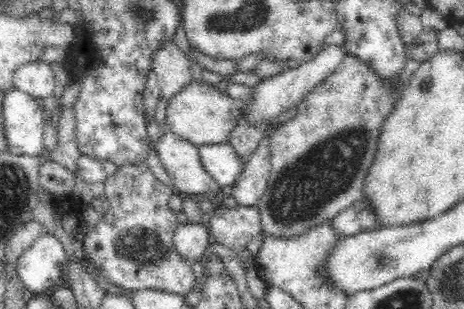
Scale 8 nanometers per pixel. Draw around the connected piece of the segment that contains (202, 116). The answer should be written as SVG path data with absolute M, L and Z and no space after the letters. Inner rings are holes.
M192 80L167 100L166 129L194 146L222 144L229 140L232 129L238 124L239 110L237 101L226 91L218 90L205 81Z

